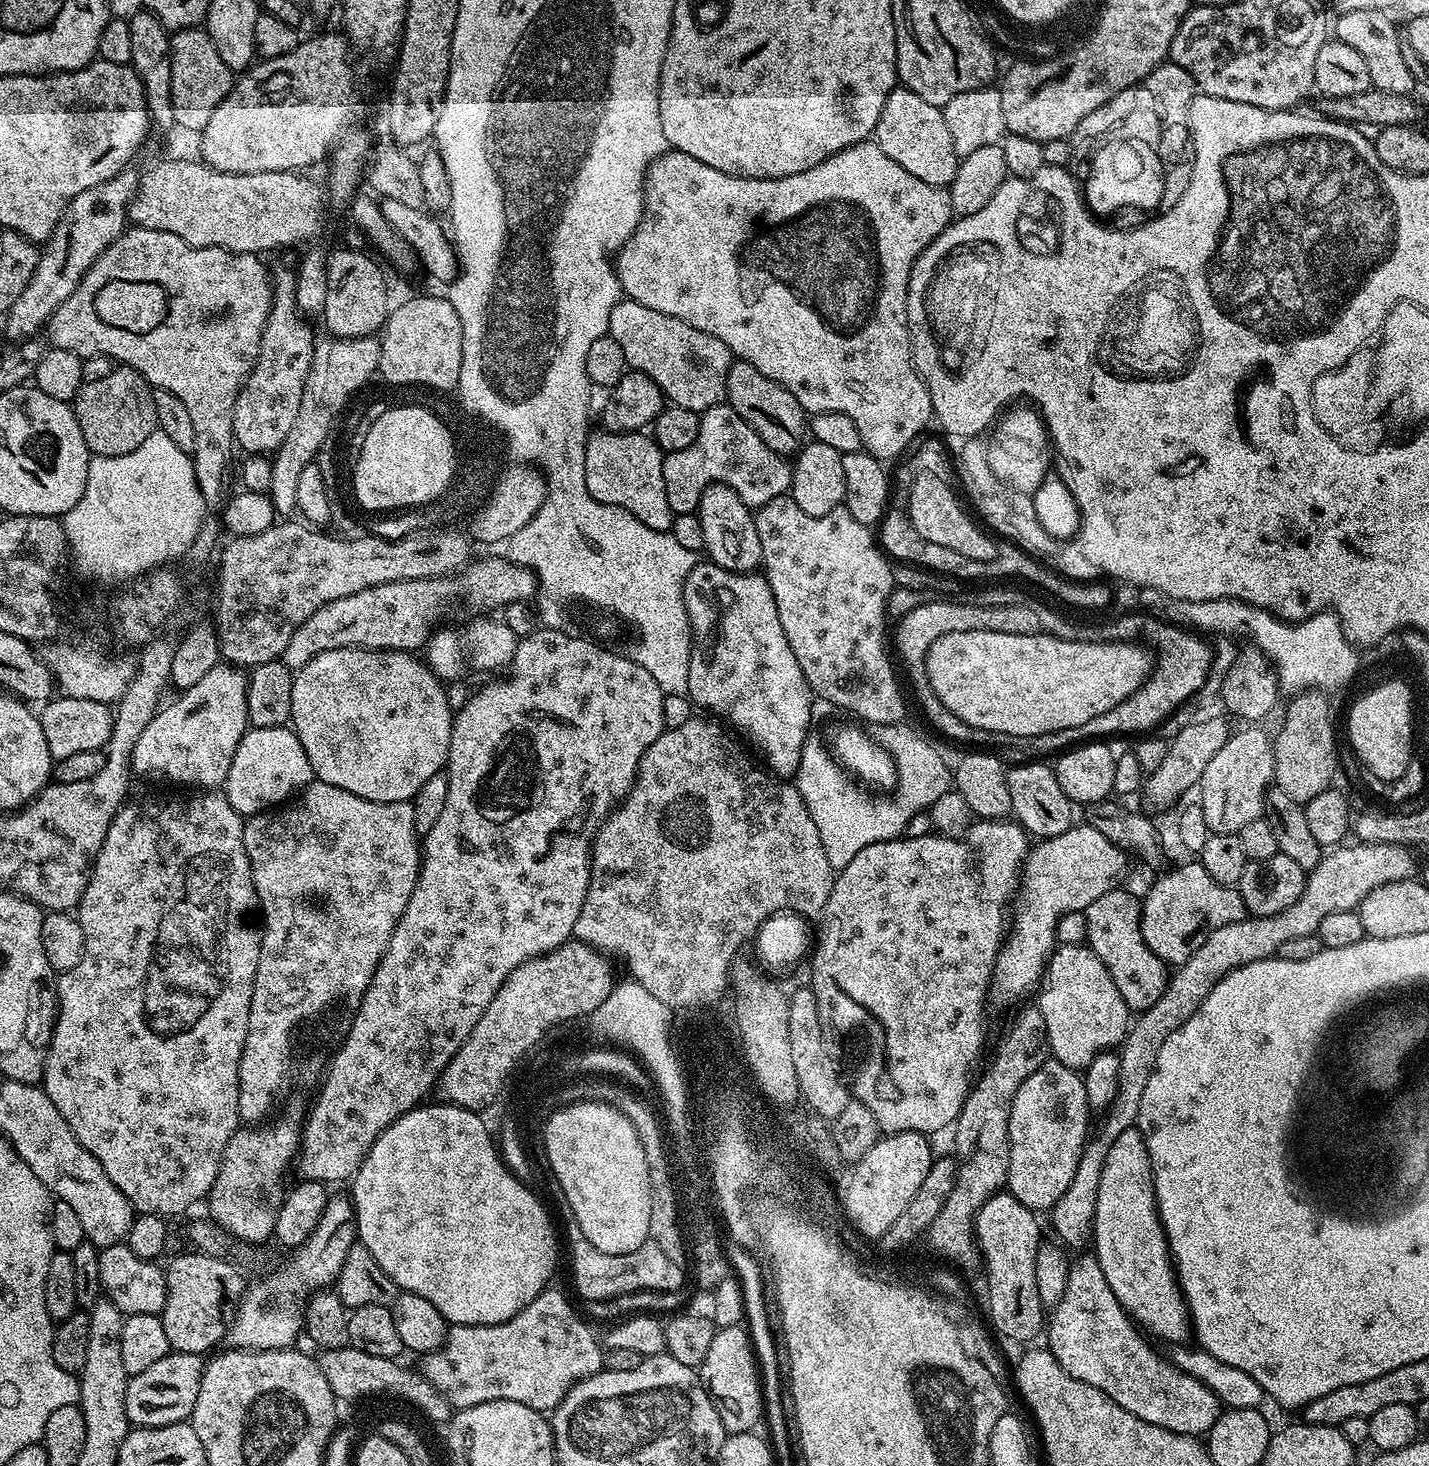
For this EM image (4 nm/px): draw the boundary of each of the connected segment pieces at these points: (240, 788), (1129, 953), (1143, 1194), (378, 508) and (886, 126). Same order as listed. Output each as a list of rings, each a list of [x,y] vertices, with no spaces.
[[[249,727],[242,742],[238,742],[238,750],[234,750],[234,762],[230,762],[230,774],[224,779],[222,791],[230,806],[247,818],[291,801],[313,779],[306,750],[302,750],[302,742],[298,742],[291,727]]]
[[[1121,886],[1110,890],[1106,894],[1102,894],[1102,898],[1090,902],[1090,906],[1084,909],[1086,934],[1088,935],[1086,944],[1102,962],[1102,966],[1106,966],[1110,978],[1114,978],[1114,986],[1118,986],[1118,994],[1122,994],[1128,1009],[1139,1014],[1150,1007],[1150,978],[1170,978],[1170,972],[1162,972],[1164,960],[1158,958],[1158,954],[1154,954],[1154,950],[1150,950],[1150,946],[1146,946],[1146,938],[1142,938],[1142,926],[1140,925],[1141,901],[1138,896],[1127,892],[1126,889],[1127,887]]]
[[[1139,1127],[1122,1130],[1114,1146],[1110,1146],[1110,1154],[1106,1154],[1106,1166],[1102,1166],[1098,1182],[1094,1244],[1095,1240],[1095,1258],[1125,1312],[1158,1339],[1169,1340],[1172,1346],[1183,1345],[1190,1336],[1188,1303],[1180,1290],[1164,1223],[1156,1209],[1156,1178]]]
[[[409,409],[385,415],[375,423],[364,445],[356,471],[356,489],[369,513],[413,509],[443,495],[444,483],[452,472],[452,448],[444,430],[427,411]]]
[[[897,86],[886,98],[886,106],[882,106],[882,114],[878,114],[874,142],[886,158],[894,158],[898,166],[910,170],[914,178],[930,182],[930,186],[947,188],[954,178],[958,157],[946,126],[944,109],[926,102],[926,98],[918,98],[918,94],[908,88]]]

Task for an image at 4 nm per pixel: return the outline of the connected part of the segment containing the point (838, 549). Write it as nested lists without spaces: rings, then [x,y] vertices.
[[[788,494],[766,502],[760,508],[755,509],[754,515],[758,542],[762,542],[762,574],[768,579],[768,585],[774,594],[774,602],[778,606],[778,622],[782,622],[782,630],[786,630],[786,642],[790,642],[790,650],[794,650],[794,658],[798,658],[798,666],[802,666],[802,674],[809,688],[819,699],[821,696],[826,703],[837,704],[838,707],[845,708],[846,711],[853,712],[854,715],[876,724],[875,726],[901,723],[905,719],[904,696],[900,693],[900,684],[896,681],[896,672],[892,669],[888,648],[884,645],[884,611],[887,610],[888,599],[892,596],[892,590],[894,591],[893,565],[882,551],[873,529],[867,524],[858,522],[858,518],[854,518],[854,514],[850,514],[843,506],[830,510],[830,514],[821,516],[806,514],[806,510],[800,509],[798,502],[794,502]]]

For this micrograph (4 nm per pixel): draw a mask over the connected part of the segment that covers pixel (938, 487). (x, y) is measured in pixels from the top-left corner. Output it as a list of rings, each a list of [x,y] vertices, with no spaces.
[[[919,475],[916,479],[915,492],[909,492],[909,498],[912,500],[912,510],[908,514],[910,522],[914,522],[914,530],[918,530],[918,534],[922,534],[926,542],[946,546],[946,550],[954,550],[955,553],[975,562],[988,563],[996,554],[997,541],[975,519],[972,521],[968,517],[969,509],[967,507],[964,509],[960,505],[960,500],[952,487],[951,483],[937,480],[936,476]]]

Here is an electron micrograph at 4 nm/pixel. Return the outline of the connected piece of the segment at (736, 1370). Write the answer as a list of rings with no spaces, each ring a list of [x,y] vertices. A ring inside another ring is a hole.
[[[735,1324],[716,1331],[714,1342],[710,1342],[710,1351],[699,1366],[698,1375],[722,1418],[725,1433],[750,1432],[757,1427],[755,1424],[759,1420],[761,1423],[765,1411],[764,1393],[747,1327]]]

